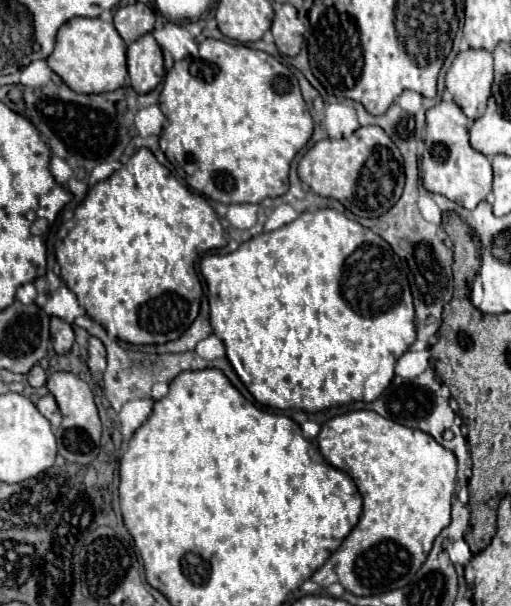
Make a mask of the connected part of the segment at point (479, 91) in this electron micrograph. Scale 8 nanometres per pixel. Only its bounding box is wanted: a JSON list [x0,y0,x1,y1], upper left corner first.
[446,48,492,120]

